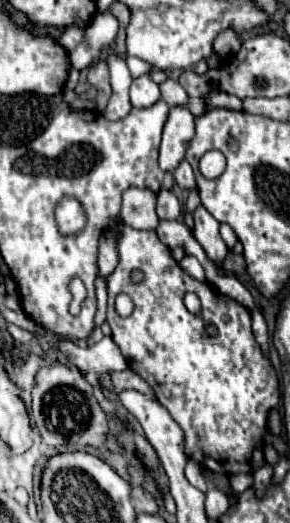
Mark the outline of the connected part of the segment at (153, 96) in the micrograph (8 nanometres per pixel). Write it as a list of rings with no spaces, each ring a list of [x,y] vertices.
[[[149,74],[133,80],[131,84],[131,104],[135,108],[149,108],[161,98],[159,86],[153,82]]]

